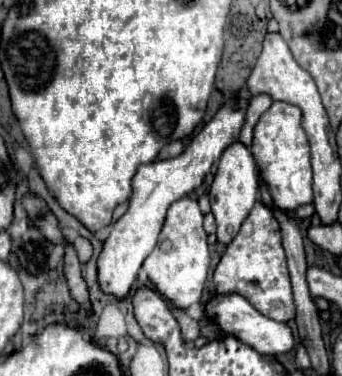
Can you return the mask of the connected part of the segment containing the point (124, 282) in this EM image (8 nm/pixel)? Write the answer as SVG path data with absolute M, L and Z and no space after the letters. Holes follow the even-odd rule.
M247 99L225 103L219 109L219 113L193 137L189 147L179 157L173 157L167 161L153 161L153 163L139 167L137 175L133 177L133 193L129 199L129 209L119 221L113 223L111 233L105 239L103 251L97 259L99 287L103 293L113 295L119 301L123 301L129 295L131 285L135 283L143 261L149 257L149 253L157 245L157 237L163 227L165 213L167 213L169 205L173 201L185 197L193 189L197 189L203 183L205 175L209 173L211 165L239 137L247 103L249 103ZM233 105L237 105L237 109L233 109Z

